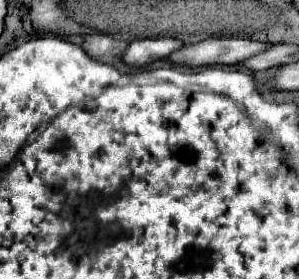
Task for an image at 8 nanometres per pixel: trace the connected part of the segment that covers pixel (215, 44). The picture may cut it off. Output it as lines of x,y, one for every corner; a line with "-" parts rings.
205,39
195,45
185,45
181,51
169,55
173,63
187,67
209,67
209,65
237,65
261,51
269,43
251,39

